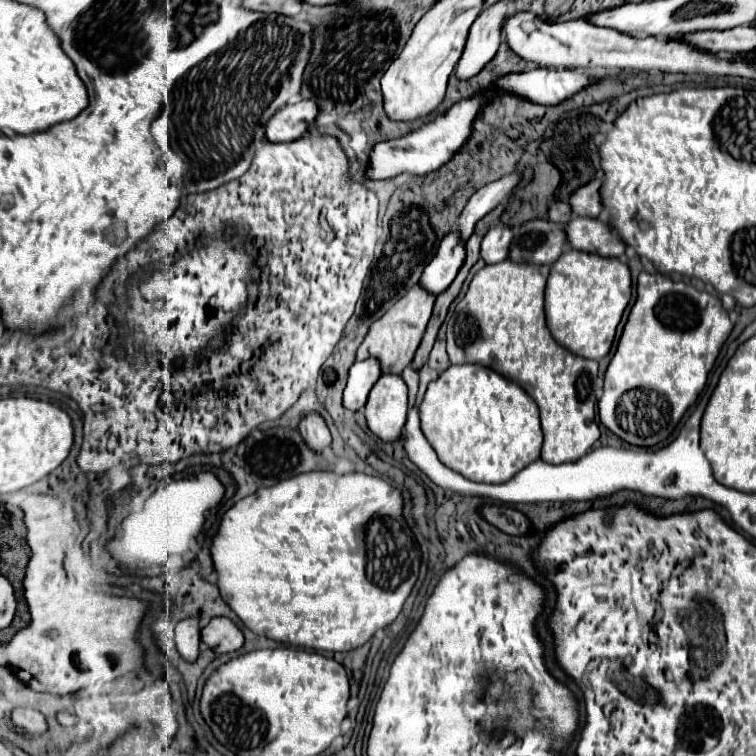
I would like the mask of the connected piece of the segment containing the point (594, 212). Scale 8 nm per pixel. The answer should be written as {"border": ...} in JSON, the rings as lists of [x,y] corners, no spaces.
{"border":[[[593,179],[593,181],[589,181],[587,185],[579,187],[579,189],[569,197],[573,215],[595,219],[595,217],[601,213],[599,187],[601,187],[601,179]]]}

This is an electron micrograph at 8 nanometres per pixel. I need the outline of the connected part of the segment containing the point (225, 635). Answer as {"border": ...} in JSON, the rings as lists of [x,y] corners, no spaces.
{"border":[[[215,617],[201,631],[201,641],[215,653],[233,653],[243,645],[243,633],[227,617]]]}

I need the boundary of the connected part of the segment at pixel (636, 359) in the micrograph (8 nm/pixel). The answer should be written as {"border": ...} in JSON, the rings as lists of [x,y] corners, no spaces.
{"border":[[[641,273],[637,281],[637,301],[623,327],[617,351],[605,371],[605,389],[599,399],[599,419],[623,441],[637,447],[653,447],[671,437],[687,407],[695,403],[705,387],[707,373],[713,367],[721,345],[727,341],[733,325],[721,301],[705,291],[697,291],[683,281],[671,281],[661,275]]]}

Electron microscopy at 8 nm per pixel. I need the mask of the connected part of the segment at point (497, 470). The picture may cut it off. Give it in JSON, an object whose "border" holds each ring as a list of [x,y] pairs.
{"border":[[[451,365],[431,381],[419,417],[439,461],[475,483],[505,483],[541,453],[543,433],[535,401],[517,383],[481,365]]]}

